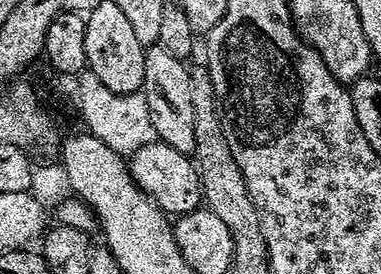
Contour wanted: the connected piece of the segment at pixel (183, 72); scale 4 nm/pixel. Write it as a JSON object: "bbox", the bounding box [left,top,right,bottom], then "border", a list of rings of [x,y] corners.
{"bbox":[140,44,194,156],"border":[[[157,44],[149,47],[144,56],[144,80],[140,93],[147,98],[148,116],[157,141],[190,156],[194,152],[194,113],[192,112],[191,67],[183,59],[164,52]]]}

